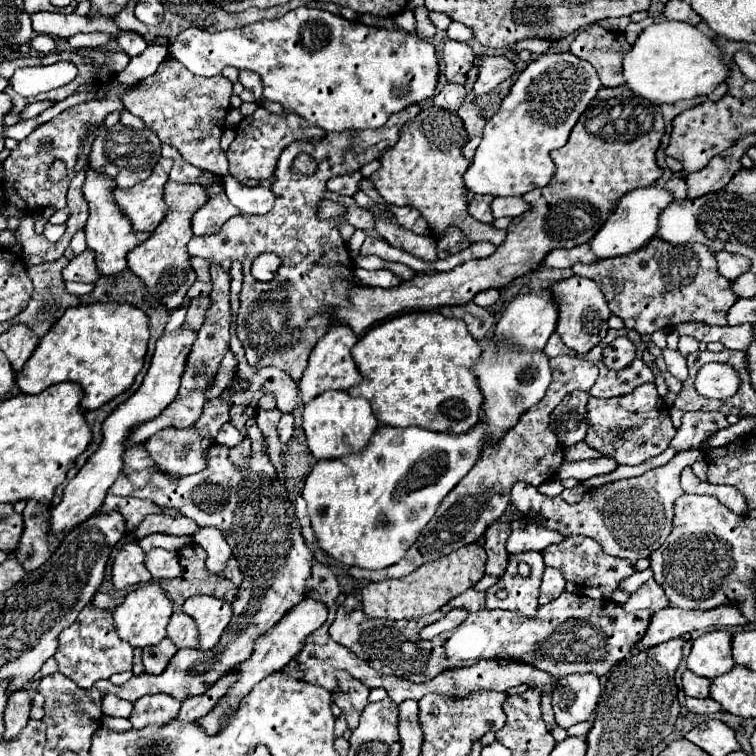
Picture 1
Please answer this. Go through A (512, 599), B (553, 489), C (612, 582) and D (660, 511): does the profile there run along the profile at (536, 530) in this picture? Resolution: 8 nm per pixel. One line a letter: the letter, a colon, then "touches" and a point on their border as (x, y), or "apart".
A: touches (526, 551)
B: apart
C: touches (554, 544)
D: touches (559, 533)

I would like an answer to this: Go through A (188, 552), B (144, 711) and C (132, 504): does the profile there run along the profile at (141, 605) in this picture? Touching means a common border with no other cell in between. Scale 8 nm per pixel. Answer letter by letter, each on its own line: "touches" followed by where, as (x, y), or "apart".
A: touches (165, 593)
B: apart
C: apart

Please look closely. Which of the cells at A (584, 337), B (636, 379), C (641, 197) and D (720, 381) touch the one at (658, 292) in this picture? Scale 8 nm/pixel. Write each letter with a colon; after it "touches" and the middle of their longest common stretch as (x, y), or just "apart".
A: touches (599, 289)
B: touches (633, 329)
C: touches (629, 252)
D: apart

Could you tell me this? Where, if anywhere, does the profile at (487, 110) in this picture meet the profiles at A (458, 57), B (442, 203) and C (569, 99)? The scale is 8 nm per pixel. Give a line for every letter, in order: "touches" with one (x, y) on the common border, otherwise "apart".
A: touches (467, 74)
B: touches (467, 135)
C: touches (491, 117)

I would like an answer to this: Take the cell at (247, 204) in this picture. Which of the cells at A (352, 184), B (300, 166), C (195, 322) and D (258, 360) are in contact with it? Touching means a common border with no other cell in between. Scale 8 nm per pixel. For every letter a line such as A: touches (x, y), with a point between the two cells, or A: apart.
A: apart
B: apart
C: apart
D: touches (268, 211)

